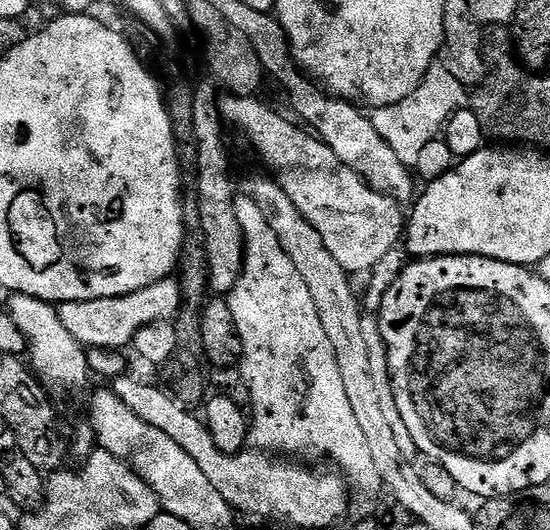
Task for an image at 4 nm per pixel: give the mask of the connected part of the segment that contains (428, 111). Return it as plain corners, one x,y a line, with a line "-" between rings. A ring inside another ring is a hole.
439,62
428,67
426,74
420,79
420,85
410,94
410,98
402,98
402,102
394,102
394,106
377,108
371,113
370,119
374,130
382,134
386,146
398,154
398,159
409,170
415,169
423,148
432,140
437,139
443,133
448,119
465,107
466,89
446,66

